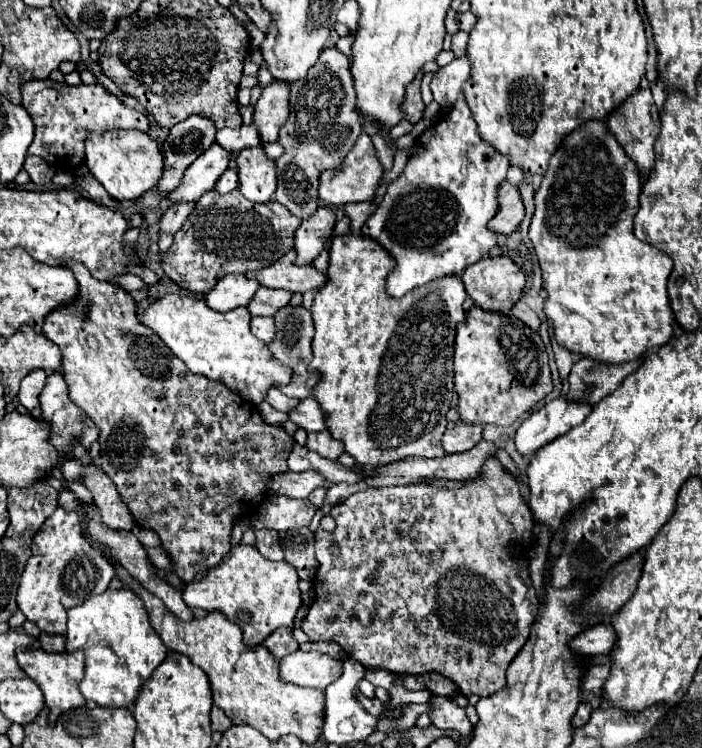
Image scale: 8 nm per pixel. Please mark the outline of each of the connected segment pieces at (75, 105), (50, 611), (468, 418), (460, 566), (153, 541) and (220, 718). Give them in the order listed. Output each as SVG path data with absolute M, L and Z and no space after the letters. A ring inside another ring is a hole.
M31 80L23 84L23 108L29 112L35 124L35 138L29 146L29 154L41 156L55 170L73 172L85 162L85 138L91 132L113 132L113 130L139 130L149 132L151 122L143 112L125 106L119 98L107 92L101 84L93 86L67 86L53 80Z
M57 508L33 536L31 558L27 560L17 590L17 606L25 618L35 622L43 632L63 636L67 632L67 610L75 604L83 604L83 600L93 594L105 592L113 576L115 566L81 536L79 514Z
M473 306L467 312L467 322L459 324L455 336L455 390L459 394L457 410L463 422L511 426L519 416L529 412L553 390L549 358L543 340L537 332L511 316L497 316L495 312L483 312L481 308Z
M497 458L487 460L483 466L483 472L471 482L459 488L459 492L435 492L435 486L427 483L416 483L404 486L389 486L389 488L369 488L357 494L351 494L343 504L335 504L331 510L331 516L335 520L335 530L315 532L315 550L319 560L319 572L317 580L313 584L315 588L315 602L311 604L305 620L303 620L303 632L309 636L309 640L333 640L337 642L351 658L361 662L365 668L385 668L393 674L429 674L439 672L441 676L449 678L465 696L477 694L477 696L491 696L497 690L505 688L505 670L511 664L511 660L517 656L517 652L523 648L523 644L529 638L531 624L535 622L535 612L539 606L535 588L531 584L529 576L529 562L517 562L511 558L511 548L523 548L531 550L535 544L533 534L533 514L525 500L519 494L519 484L515 478L507 476L503 472L503 466ZM333 546L339 548L339 552L333 552Z
M135 526L135 528L133 528L133 534L139 538L139 542L141 542L145 548L149 548L149 546L159 546L159 544L161 544L161 542L159 542L159 536L157 536L153 530Z
M213 706L213 710L211 710L211 728L217 730L217 732L225 732L231 724L233 724L233 722L225 716L225 712L223 712L221 708Z

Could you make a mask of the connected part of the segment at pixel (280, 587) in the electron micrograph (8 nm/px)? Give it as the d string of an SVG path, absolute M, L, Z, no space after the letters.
M239 544L235 546L221 564L217 564L215 568L207 570L207 572L201 572L201 574L195 574L195 578L185 584L185 592L183 592L183 600L187 602L187 606L191 608L203 608L207 612L221 612L229 622L237 624L241 630L243 630L243 642L247 646L257 646L261 644L273 630L281 628L281 626L293 626L295 622L295 616L297 616L297 610L301 606L301 592L297 588L297 582L299 582L299 576L297 576L297 570L287 564L285 560L281 562L273 562L273 560L267 560L259 554L259 550L255 546L245 546L245 544Z

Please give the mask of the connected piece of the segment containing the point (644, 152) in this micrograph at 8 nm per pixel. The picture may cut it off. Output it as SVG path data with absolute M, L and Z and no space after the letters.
M639 88L637 92L633 92L627 100L623 100L623 104L619 104L619 108L615 108L615 112L611 112L611 116L607 116L607 124L619 144L625 148L625 152L635 160L637 168L641 170L641 176L645 176L651 168L651 160L655 160L653 144L659 136L659 110L653 102L651 90Z

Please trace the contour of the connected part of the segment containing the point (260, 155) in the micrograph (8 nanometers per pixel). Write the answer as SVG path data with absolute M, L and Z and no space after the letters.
M245 148L237 154L237 172L239 172L239 190L251 202L269 202L277 188L275 176L275 162L267 158L263 148Z

